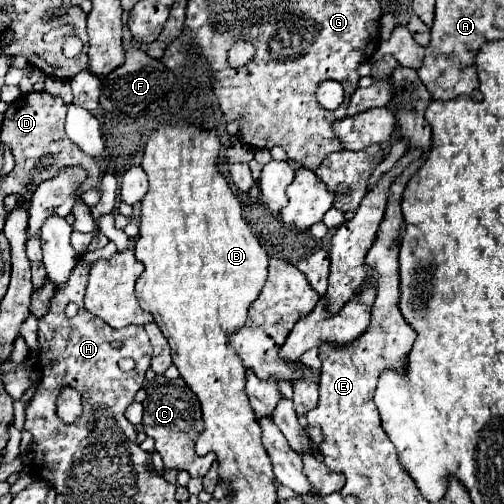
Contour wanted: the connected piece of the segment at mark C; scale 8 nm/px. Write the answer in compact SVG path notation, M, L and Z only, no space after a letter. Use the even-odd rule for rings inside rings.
M156 377L154 381L148 381L144 385L146 389L146 399L142 401L144 405L144 431L148 437L156 441L156 451L162 455L162 461L168 469L184 469L192 477L204 477L216 459L216 453L208 453L204 457L198 457L194 451L194 441L198 433L202 431L202 413L200 413L200 403L192 389L186 385L182 377L178 379L164 379Z

